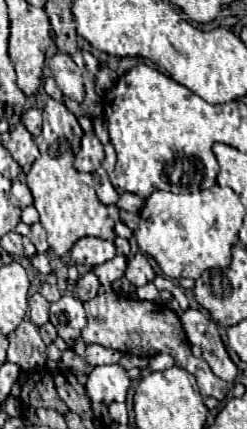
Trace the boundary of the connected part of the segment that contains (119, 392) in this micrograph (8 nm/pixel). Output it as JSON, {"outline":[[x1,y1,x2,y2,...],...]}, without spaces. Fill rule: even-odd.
{"outline":[[118,364,96,366,86,382,86,392,92,402,124,402,130,388,130,378]]}

